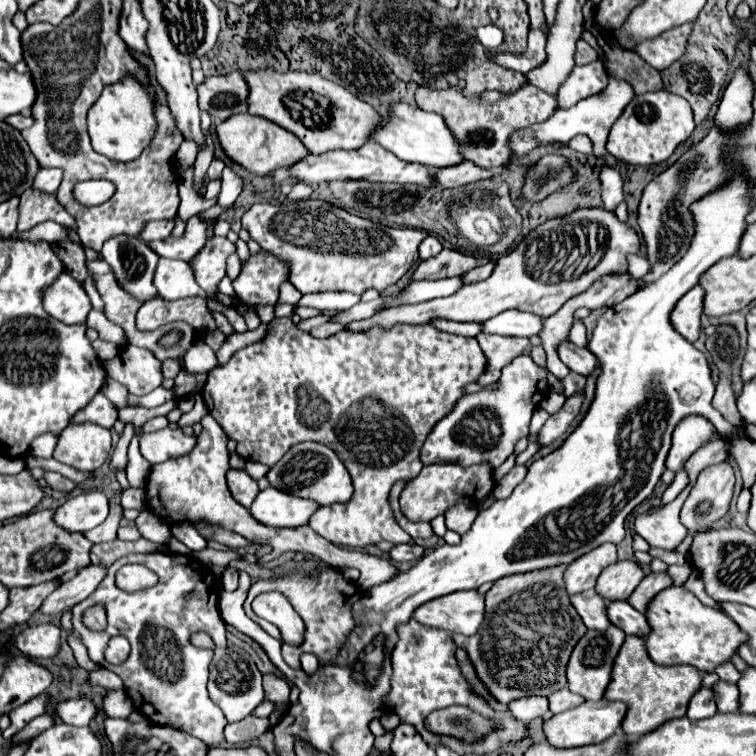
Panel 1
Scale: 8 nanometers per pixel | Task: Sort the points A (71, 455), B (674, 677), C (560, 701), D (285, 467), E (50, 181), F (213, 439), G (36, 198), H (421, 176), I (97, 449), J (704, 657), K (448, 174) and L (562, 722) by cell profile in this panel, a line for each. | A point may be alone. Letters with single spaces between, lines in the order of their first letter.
A I
B
C
D
E
F
G
H
J
K
L

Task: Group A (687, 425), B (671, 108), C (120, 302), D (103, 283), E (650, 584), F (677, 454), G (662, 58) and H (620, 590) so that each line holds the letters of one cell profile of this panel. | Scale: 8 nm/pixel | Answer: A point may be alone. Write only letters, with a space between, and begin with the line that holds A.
A F
B
C D
E
G
H

